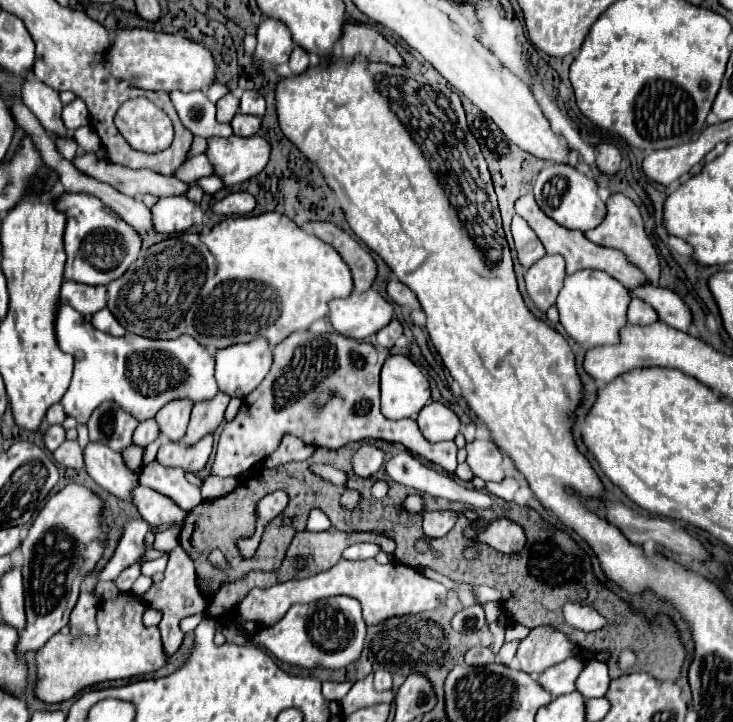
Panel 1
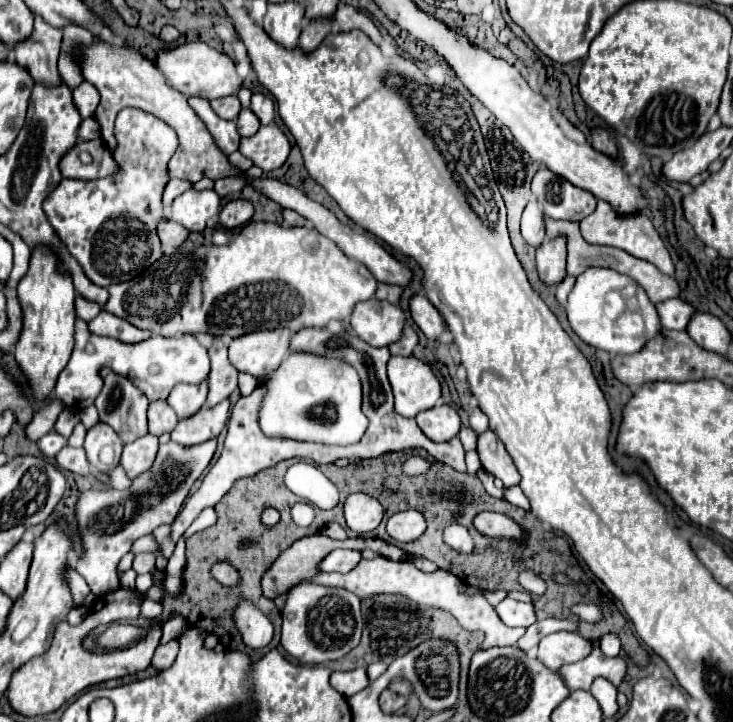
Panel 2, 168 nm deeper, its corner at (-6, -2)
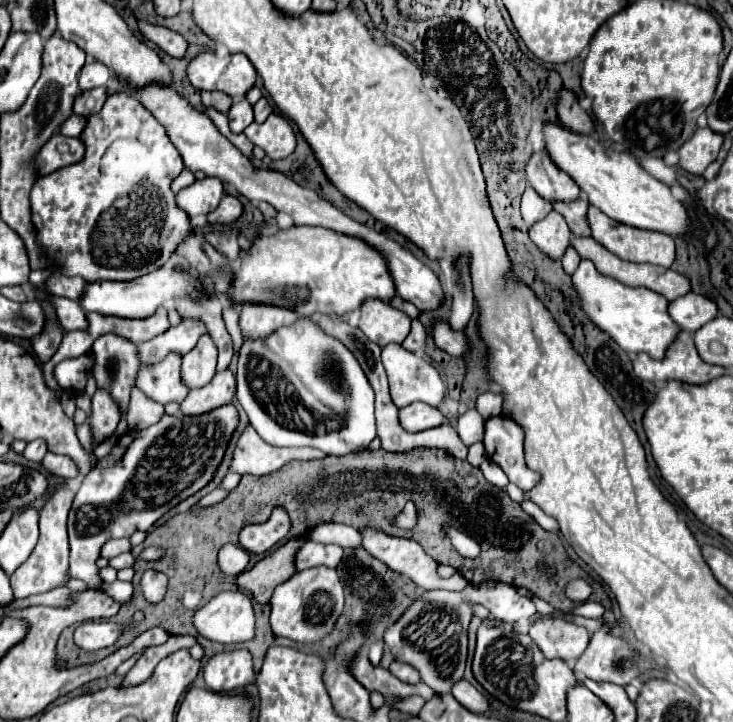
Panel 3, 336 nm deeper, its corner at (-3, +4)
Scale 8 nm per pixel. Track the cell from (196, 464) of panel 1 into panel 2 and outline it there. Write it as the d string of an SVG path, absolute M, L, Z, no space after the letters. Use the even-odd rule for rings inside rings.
M222 400L216 406L208 408L202 406L196 414L178 420L176 428L172 430L172 440L184 446L192 446L196 442L206 442L208 438L218 438L222 432L230 410L230 400Z

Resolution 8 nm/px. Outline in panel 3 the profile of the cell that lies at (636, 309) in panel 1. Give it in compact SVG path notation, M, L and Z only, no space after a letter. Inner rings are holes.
M685 294L673 302L669 302L669 316L681 330L695 332L701 324L707 324L717 316L717 306L701 294Z

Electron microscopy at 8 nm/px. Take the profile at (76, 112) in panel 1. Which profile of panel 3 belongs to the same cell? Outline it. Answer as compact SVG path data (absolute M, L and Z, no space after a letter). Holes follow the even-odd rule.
M95 60L95 62L89 62L83 66L83 70L79 74L79 88L83 92L93 90L93 88L101 88L101 86L107 86L109 78L111 78L111 70L105 64Z

